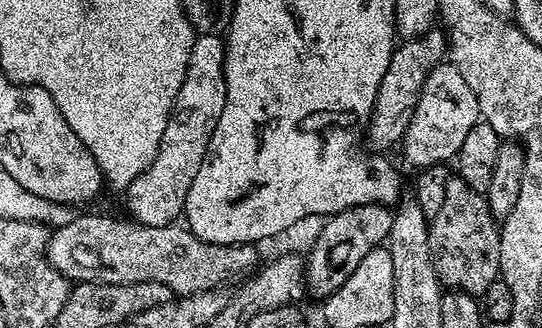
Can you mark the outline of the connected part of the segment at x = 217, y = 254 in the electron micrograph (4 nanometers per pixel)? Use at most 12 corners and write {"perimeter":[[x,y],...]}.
{"perimeter":[[84,212],[50,234],[72,283],[161,283],[181,297],[238,282],[254,244],[179,223]]}

